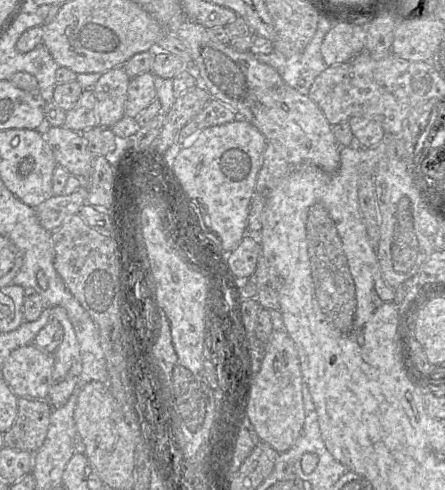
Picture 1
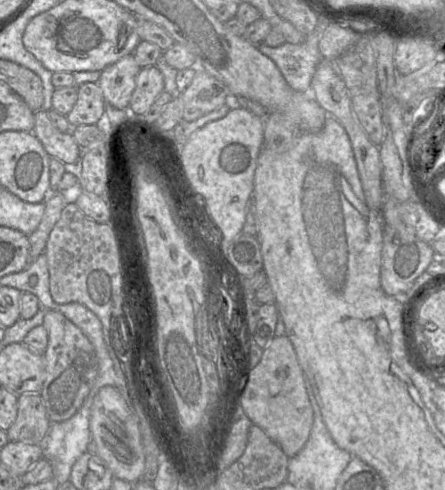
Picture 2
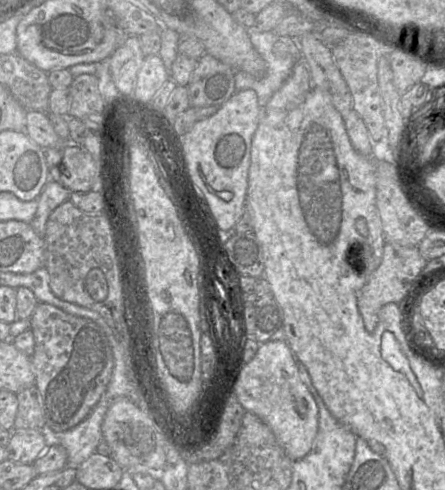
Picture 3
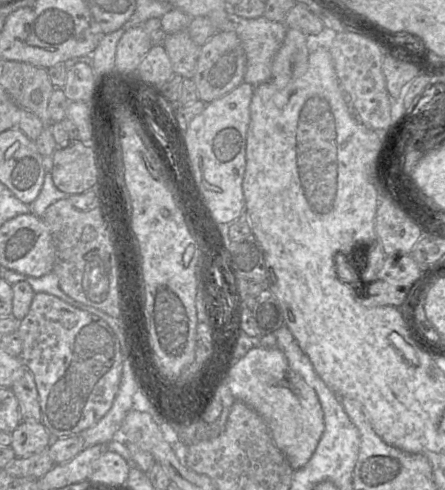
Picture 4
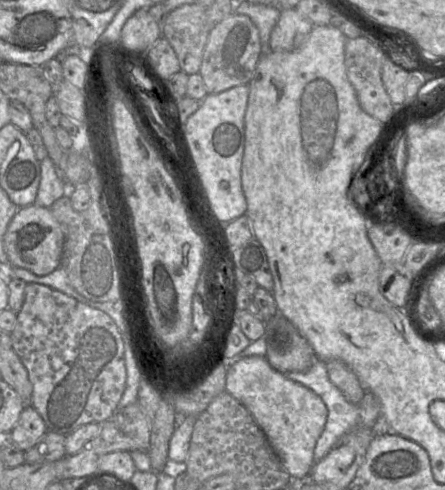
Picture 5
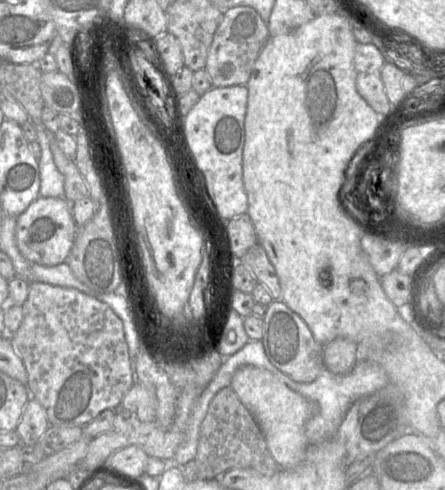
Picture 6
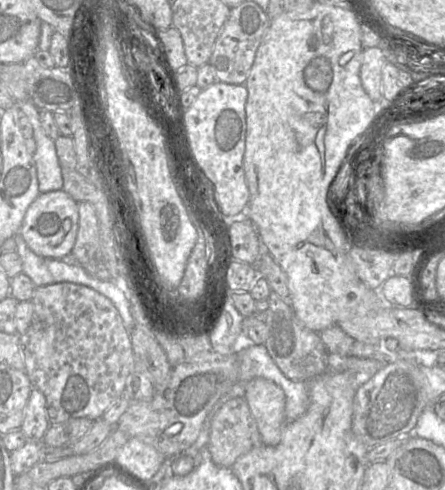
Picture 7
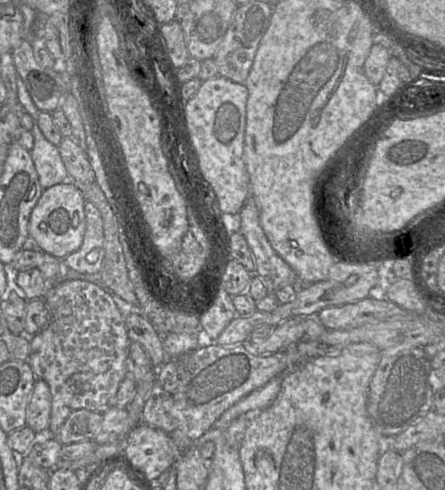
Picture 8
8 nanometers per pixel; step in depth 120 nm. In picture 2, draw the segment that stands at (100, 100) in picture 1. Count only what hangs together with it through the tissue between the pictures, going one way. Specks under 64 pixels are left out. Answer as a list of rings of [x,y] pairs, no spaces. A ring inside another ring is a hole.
[[[128,54],[101,71],[98,84],[108,105],[129,108],[140,69],[133,54]]]

